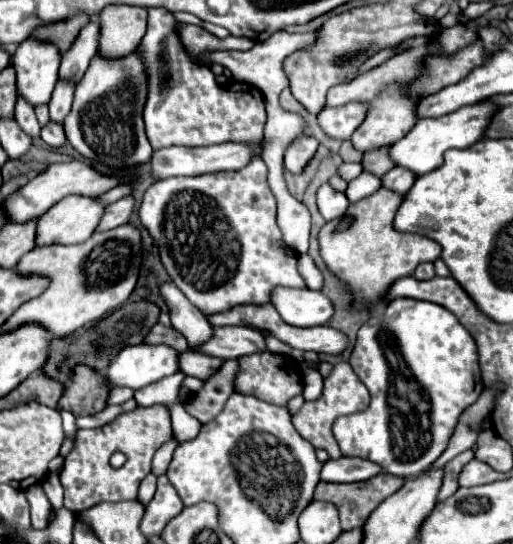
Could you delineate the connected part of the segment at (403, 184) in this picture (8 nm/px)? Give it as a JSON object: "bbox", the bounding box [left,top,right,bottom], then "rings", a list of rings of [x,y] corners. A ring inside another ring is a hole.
{"bbox":[381,168,415,194],"rings":[[[401,168],[389,170],[389,174],[385,174],[381,178],[381,186],[389,188],[397,194],[407,194],[407,190],[413,186],[413,182],[415,182],[415,174],[411,174],[409,170],[401,170]]]}

